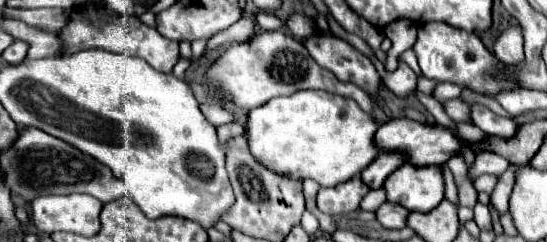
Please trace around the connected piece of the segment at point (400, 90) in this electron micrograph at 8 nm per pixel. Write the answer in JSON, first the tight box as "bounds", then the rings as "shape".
{"bounds":[370,57,418,97],"shape":[[[376,57],[370,58],[374,66],[376,67],[384,85],[396,95],[396,97],[408,97],[416,91],[416,83],[418,83],[418,77],[416,73],[406,65],[406,63],[400,63],[396,71],[386,71],[384,65]]]}

